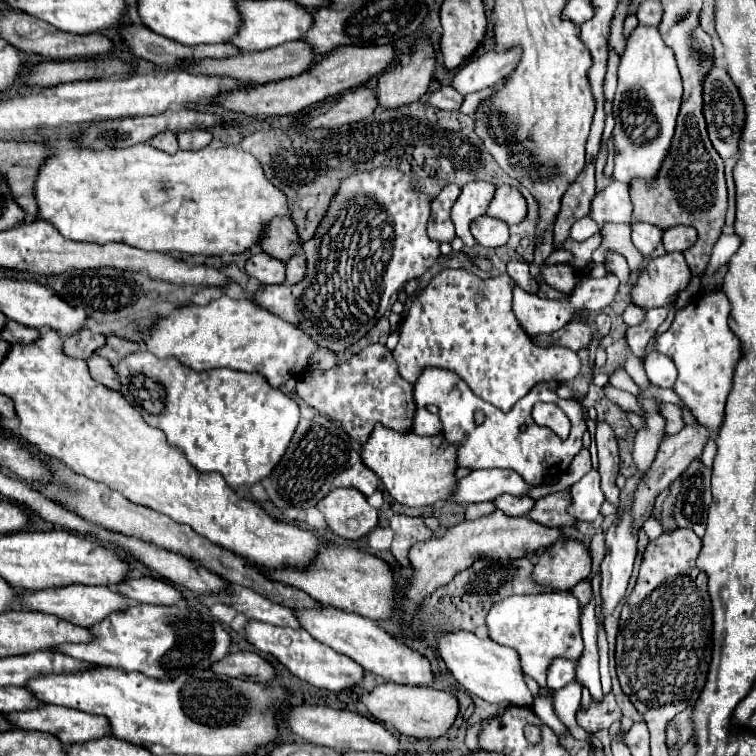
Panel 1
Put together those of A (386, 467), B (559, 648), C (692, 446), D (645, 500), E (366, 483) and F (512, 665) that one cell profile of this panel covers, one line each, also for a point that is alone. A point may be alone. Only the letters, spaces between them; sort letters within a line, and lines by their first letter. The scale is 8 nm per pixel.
A
B
C D
E
F

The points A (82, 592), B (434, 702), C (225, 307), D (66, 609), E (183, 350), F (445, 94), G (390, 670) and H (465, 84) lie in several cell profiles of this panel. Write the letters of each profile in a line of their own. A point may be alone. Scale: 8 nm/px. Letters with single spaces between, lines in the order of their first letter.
A D
B
C E
F
G
H

